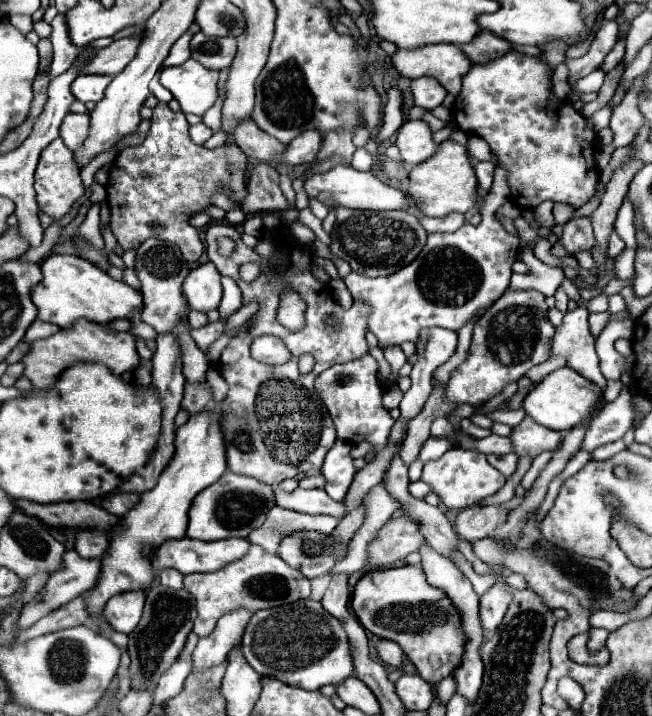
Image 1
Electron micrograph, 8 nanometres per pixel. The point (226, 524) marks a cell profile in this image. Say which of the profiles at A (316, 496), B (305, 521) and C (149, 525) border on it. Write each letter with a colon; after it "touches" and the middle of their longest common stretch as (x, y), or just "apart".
A: touches (275, 496)
B: touches (262, 523)
C: touches (193, 500)

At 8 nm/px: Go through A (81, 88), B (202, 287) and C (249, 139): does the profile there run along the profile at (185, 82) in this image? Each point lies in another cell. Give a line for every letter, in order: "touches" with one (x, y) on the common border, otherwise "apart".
A: apart
B: apart
C: apart

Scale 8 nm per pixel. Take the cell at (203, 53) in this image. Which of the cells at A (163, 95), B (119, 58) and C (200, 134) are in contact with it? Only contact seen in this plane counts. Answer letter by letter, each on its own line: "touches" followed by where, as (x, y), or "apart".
A: apart
B: apart
C: apart

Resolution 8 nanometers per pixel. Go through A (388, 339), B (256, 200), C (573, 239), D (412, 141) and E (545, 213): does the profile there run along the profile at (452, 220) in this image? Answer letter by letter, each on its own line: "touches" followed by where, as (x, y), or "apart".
A: touches (446, 232)
B: apart
C: apart
D: apart
E: apart

